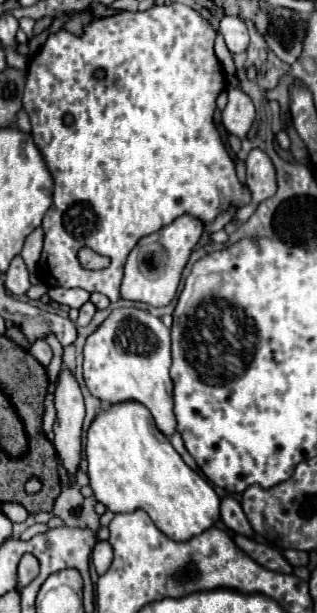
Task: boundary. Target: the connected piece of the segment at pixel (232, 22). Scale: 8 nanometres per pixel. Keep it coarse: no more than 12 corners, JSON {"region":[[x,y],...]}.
{"region":[[225,16],[219,30],[227,48],[245,52],[249,44],[243,20]]}

